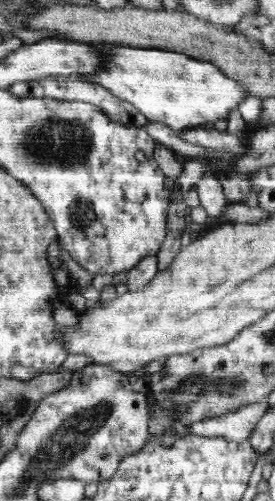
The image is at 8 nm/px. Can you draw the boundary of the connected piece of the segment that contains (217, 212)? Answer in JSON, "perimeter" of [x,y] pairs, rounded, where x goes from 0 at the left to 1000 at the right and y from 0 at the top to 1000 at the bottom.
{"perimeter":[[[767,345],[731,353],[705,377],[720,385],[727,409],[745,415],[749,429],[767,441],[822,445],[807,431],[822,429],[822,411],[833,409],[807,379],[796,355]]]}

